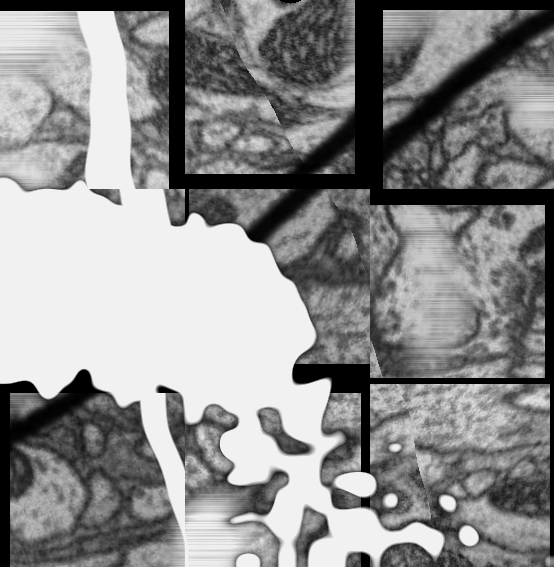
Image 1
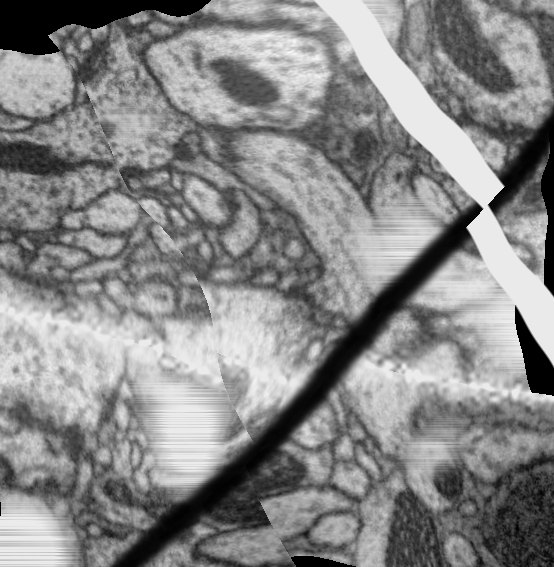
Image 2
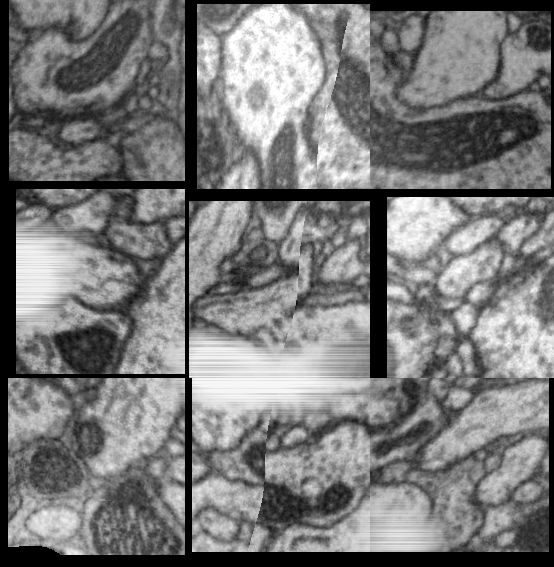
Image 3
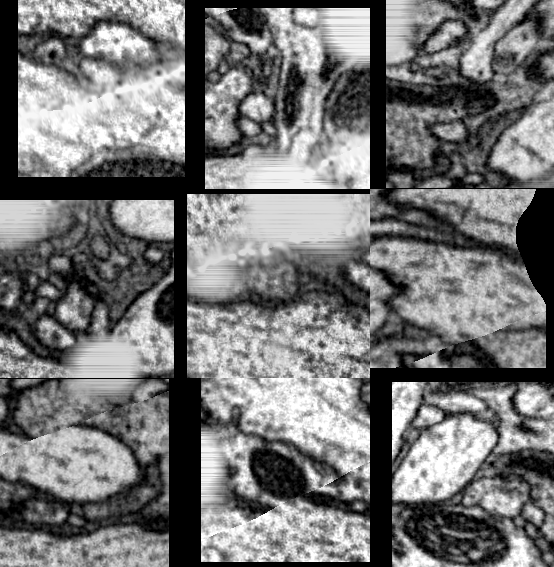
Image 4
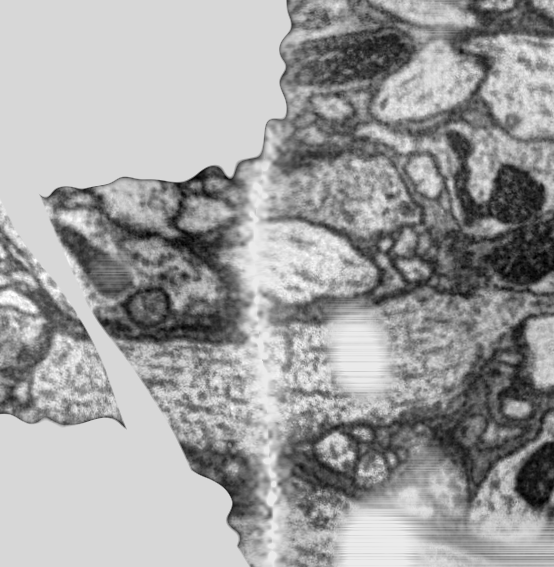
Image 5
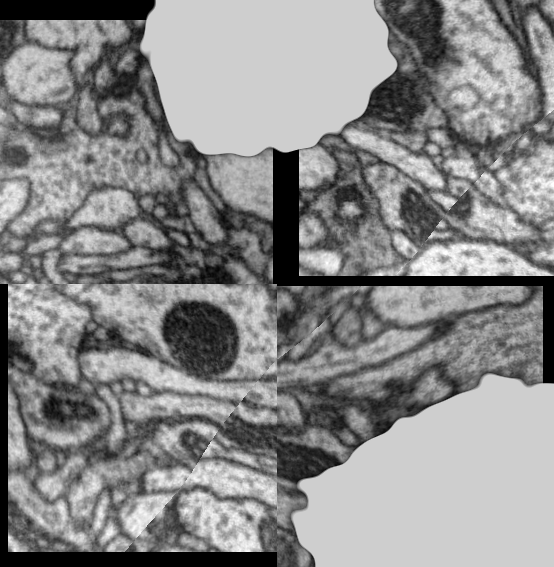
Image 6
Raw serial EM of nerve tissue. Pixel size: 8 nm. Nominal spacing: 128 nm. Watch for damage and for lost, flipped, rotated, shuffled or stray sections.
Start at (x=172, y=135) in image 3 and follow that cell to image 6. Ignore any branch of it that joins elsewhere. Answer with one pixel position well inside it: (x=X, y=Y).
(x=405, y=205)

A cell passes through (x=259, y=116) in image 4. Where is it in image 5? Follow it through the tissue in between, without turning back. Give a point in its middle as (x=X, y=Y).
(x=417, y=271)

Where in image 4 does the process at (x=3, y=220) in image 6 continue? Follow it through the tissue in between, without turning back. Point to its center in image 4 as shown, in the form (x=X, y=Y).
(x=446, y=458)

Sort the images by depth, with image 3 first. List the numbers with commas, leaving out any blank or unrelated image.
3, 2, 6, 1, 5, 4

